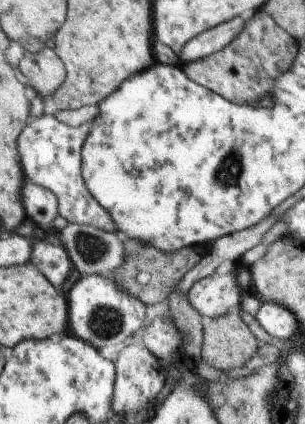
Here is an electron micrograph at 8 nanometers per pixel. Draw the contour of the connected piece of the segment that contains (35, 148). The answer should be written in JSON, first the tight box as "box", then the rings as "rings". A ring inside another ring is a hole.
{"box":[17,113,117,232],"rings":[[[42,113],[33,118],[21,132],[17,142],[17,152],[21,160],[23,172],[27,172],[27,179],[50,190],[56,198],[56,211],[67,223],[81,226],[93,226],[101,232],[117,232],[113,218],[101,209],[97,200],[85,189],[81,178],[81,152],[85,138],[89,134],[90,122],[83,122],[76,127],[55,119],[52,114]]]}

